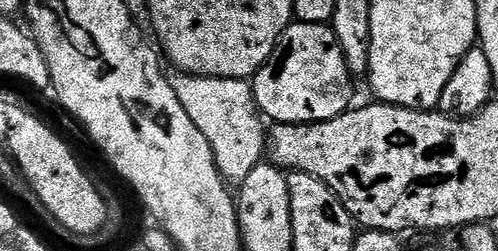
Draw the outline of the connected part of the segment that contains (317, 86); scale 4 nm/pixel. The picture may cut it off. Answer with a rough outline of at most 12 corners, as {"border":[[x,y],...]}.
{"border":[[293,21],[251,79],[265,119],[349,109],[353,75],[331,25]]}

